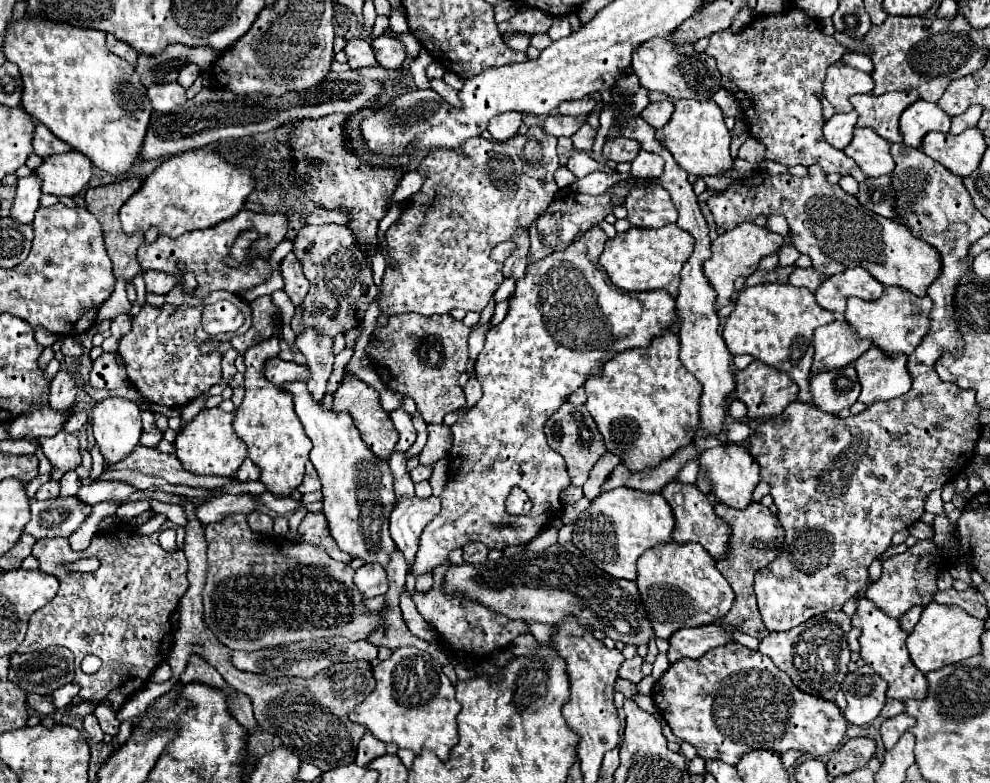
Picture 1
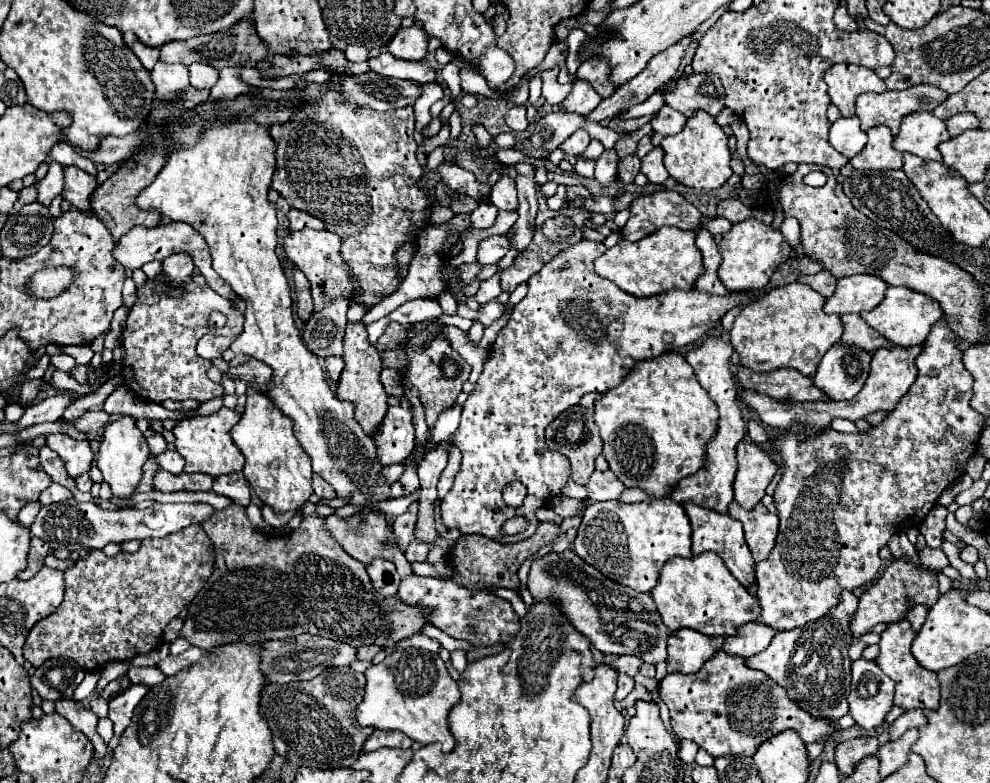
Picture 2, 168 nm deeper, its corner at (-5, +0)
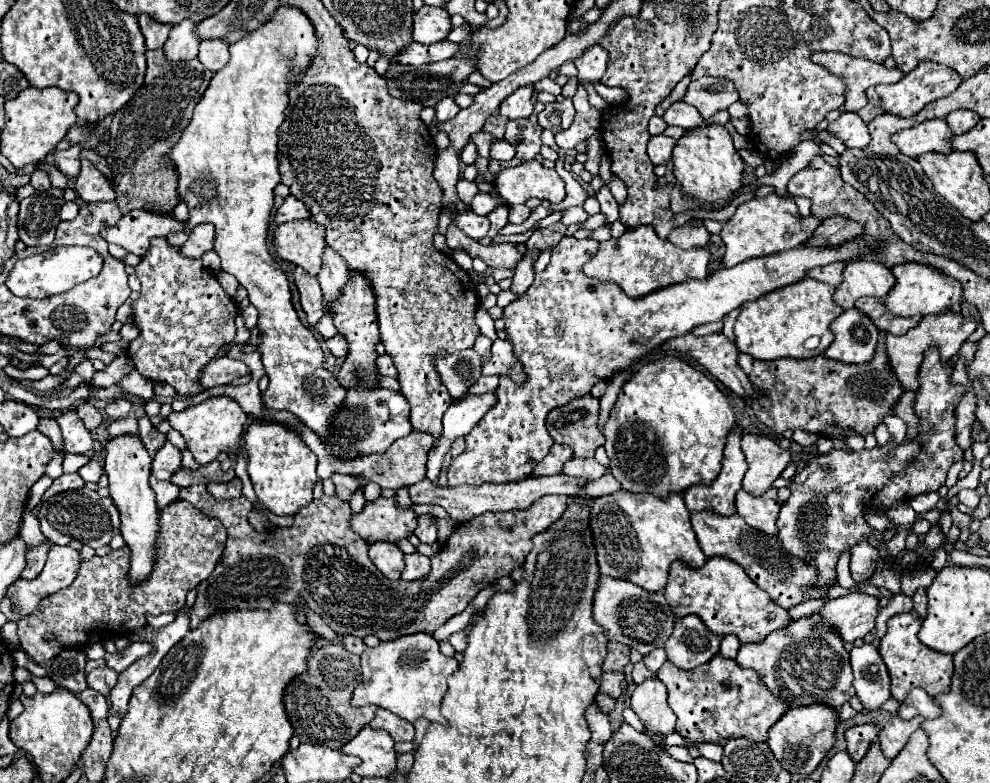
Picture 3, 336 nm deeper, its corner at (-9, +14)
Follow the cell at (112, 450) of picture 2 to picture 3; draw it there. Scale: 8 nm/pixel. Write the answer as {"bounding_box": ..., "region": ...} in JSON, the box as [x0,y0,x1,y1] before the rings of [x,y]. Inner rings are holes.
{"bounding_box":[104,436,160,584],"region":[[[118,436],[106,444],[104,470],[110,478],[110,500],[120,512],[120,534],[124,544],[130,548],[130,576],[132,582],[140,584],[144,578],[152,574],[156,564],[156,542],[160,532],[160,512],[154,500],[154,492],[148,484],[152,458],[148,450],[142,446],[138,436]]]}

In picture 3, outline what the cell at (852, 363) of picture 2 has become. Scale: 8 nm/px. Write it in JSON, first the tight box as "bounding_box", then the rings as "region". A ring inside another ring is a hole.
{"bounding_box":[824,308,878,364],"region":[[[858,308],[844,310],[830,326],[834,342],[824,352],[828,358],[844,364],[864,364],[874,356],[878,342],[876,324]]]}

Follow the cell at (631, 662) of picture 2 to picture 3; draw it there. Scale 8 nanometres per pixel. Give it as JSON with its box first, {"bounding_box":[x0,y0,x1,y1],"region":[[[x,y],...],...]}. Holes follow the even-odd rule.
{"bounding_box":[602,642,630,672],"region":[[[608,642],[608,656],[602,664],[604,672],[616,672],[616,670],[624,670],[630,662],[630,648],[626,644],[618,644],[618,642]]]}

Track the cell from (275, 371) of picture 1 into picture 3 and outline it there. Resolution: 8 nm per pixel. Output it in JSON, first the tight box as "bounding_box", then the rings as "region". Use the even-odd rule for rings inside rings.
{"bounding_box":[202,356,248,388],"region":[[[230,356],[214,358],[206,368],[202,368],[202,388],[214,388],[222,384],[230,384],[234,378],[246,376],[248,366],[242,360],[234,360]]]}

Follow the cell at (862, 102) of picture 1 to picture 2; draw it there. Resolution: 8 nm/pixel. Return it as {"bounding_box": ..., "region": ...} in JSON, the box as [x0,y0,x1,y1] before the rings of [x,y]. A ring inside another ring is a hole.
{"bounding_box":[856,84,948,134],"region":[[[916,84],[904,92],[862,94],[856,98],[856,116],[862,120],[862,130],[884,124],[898,134],[900,120],[918,110],[934,110],[948,94],[932,84]]]}

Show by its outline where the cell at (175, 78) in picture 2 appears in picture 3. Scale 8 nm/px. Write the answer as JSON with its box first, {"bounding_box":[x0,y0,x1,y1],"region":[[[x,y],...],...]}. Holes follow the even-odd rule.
{"bounding_box":[164,20,202,60],"region":[[[182,20],[182,24],[176,24],[164,44],[164,52],[168,60],[190,60],[198,56],[198,46],[202,38],[196,34],[198,22]]]}

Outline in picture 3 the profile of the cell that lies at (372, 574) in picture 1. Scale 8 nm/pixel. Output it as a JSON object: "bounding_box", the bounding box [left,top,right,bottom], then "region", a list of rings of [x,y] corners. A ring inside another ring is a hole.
{"bounding_box":[370,542,404,580],"region":[[[392,542],[370,544],[370,560],[390,580],[398,580],[400,574],[402,574],[402,570],[404,570],[404,554]]]}

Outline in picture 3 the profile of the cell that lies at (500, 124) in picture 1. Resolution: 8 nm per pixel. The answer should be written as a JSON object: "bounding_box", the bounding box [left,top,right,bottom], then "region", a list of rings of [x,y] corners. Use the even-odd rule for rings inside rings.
{"bounding_box":[498,86,534,120],"region":[[[522,86],[516,92],[512,92],[506,100],[502,100],[498,114],[506,120],[516,120],[516,118],[528,118],[532,114],[532,94],[534,86]]]}

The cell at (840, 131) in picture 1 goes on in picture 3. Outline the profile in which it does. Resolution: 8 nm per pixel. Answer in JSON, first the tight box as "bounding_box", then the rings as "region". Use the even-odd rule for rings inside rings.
{"bounding_box":[826,112,870,148],"region":[[[842,112],[838,120],[828,124],[826,132],[840,138],[846,148],[866,148],[870,144],[868,128],[862,118],[854,112]]]}

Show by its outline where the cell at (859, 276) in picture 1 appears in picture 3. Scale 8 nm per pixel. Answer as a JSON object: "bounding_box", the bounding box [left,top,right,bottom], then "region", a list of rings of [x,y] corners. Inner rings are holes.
{"bounding_box":[834,260,896,308],"region":[[[854,260],[844,268],[844,280],[836,288],[834,302],[842,308],[852,308],[854,302],[862,296],[876,296],[884,298],[896,278],[888,266],[876,260]]]}

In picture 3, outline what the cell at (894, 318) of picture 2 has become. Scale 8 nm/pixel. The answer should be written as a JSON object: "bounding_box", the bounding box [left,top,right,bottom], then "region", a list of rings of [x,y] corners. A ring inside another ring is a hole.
{"bounding_box":[884,262,962,316],"region":[[[906,262],[906,264],[894,266],[892,272],[896,276],[896,286],[886,296],[884,304],[886,304],[886,308],[890,312],[894,312],[898,316],[938,314],[938,312],[950,310],[952,304],[962,302],[962,286],[960,286],[960,282],[954,280],[952,276],[946,276],[944,272],[940,272],[934,266],[920,264],[920,262]]]}

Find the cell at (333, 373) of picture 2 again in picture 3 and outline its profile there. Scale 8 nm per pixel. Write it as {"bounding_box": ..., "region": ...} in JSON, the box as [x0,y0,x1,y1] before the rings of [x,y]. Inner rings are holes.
{"bounding_box":[326,334,348,356],"region":[[[336,334],[336,336],[330,338],[330,340],[326,340],[326,346],[328,346],[328,350],[330,350],[334,356],[346,356],[346,352],[348,352],[348,342],[346,342],[346,338],[340,336],[340,334]]]}

